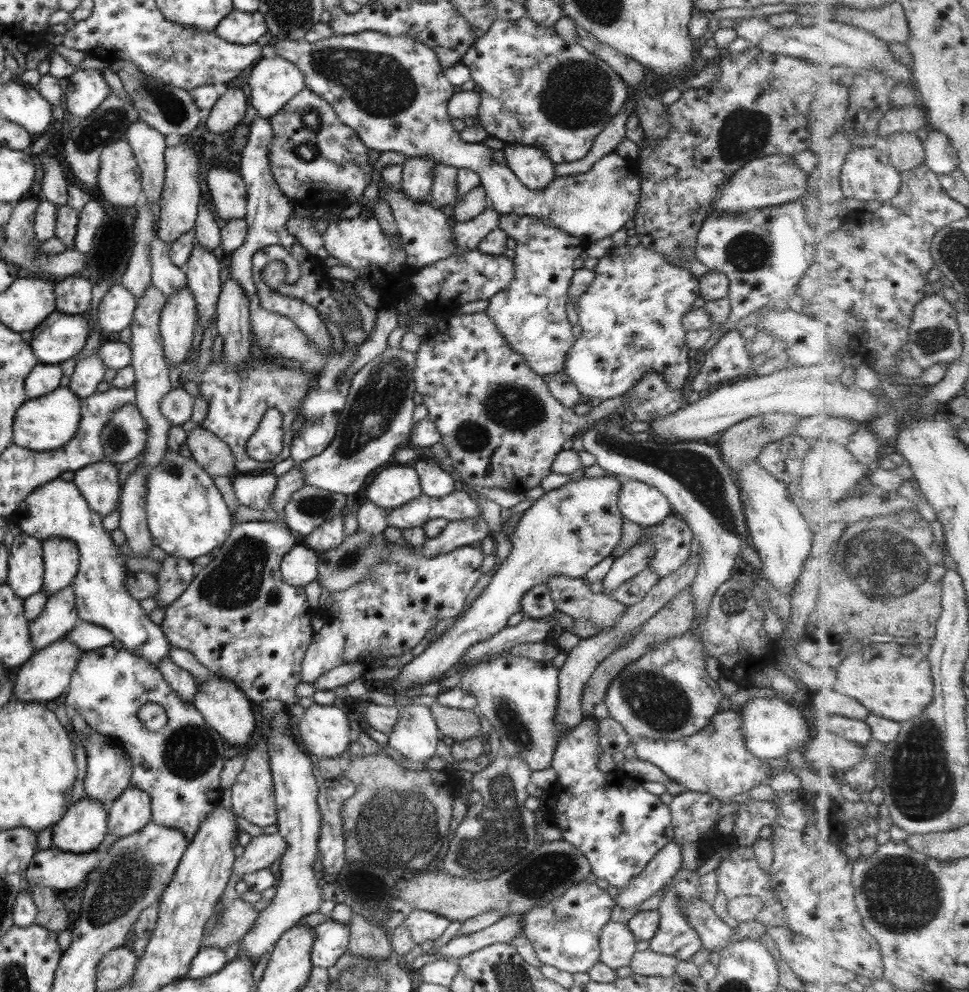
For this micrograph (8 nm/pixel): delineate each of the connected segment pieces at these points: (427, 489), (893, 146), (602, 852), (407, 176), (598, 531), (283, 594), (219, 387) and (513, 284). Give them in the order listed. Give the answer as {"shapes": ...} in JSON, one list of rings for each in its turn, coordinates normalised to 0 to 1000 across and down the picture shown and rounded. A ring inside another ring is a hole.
{"shapes":[[[[433,461],[424,468],[430,477],[436,498],[445,502],[461,500],[467,495],[467,479],[457,475],[444,463]]],[[[924,133],[914,139],[917,159],[930,175],[955,166],[956,153],[953,144],[944,134]]],[[[603,724],[593,734],[587,735],[582,741],[579,741],[575,746],[573,758],[569,766],[568,773],[573,777],[573,792],[579,796],[577,798],[578,808],[576,811],[559,815],[564,826],[568,826],[573,835],[577,835],[579,839],[579,847],[587,850],[591,855],[594,855],[605,866],[609,873],[609,879],[618,887],[624,887],[628,893],[633,893],[639,899],[643,897],[653,885],[655,885],[667,874],[667,871],[672,867],[672,864],[684,855],[685,851],[693,847],[695,838],[691,830],[691,817],[686,813],[679,802],[670,800],[657,786],[650,785],[648,781],[644,781],[639,777],[621,778],[616,775],[616,761],[620,760],[617,752],[617,731],[611,724]]],[[[419,159],[415,163],[414,181],[410,188],[424,203],[439,205],[439,198],[444,198],[444,190],[447,184],[447,170],[449,163],[445,159]]],[[[628,478],[566,487],[562,496],[538,517],[525,540],[528,548],[525,560],[512,569],[506,586],[485,613],[462,631],[453,644],[416,670],[401,693],[411,698],[451,685],[476,665],[482,653],[523,632],[525,621],[538,615],[537,603],[549,591],[560,588],[568,581],[600,584],[610,571],[630,560],[641,540],[642,520],[636,511],[639,489],[639,482],[634,483]]],[[[292,520],[291,523],[283,525],[253,525],[240,528],[230,548],[227,548],[227,555],[224,556],[223,560],[220,560],[211,572],[202,574],[199,585],[183,602],[183,605],[168,613],[170,620],[164,631],[172,648],[178,653],[193,655],[205,669],[214,673],[218,680],[238,688],[248,698],[253,700],[255,705],[263,710],[266,710],[268,706],[289,706],[294,712],[309,708],[310,704],[304,702],[303,696],[311,689],[311,681],[309,681],[309,678],[311,678],[311,665],[314,663],[317,653],[321,650],[323,639],[325,639],[321,634],[321,623],[327,618],[327,615],[319,612],[315,598],[311,597],[311,593],[294,589],[290,585],[288,570],[291,560],[294,560],[294,557],[298,556],[298,553],[304,549],[304,542],[300,535],[292,524]]],[[[257,348],[257,361],[258,366],[251,368],[246,372],[245,368],[236,367],[228,358],[226,361],[217,362],[216,366],[209,374],[206,375],[203,370],[204,356],[200,360],[200,367],[196,366],[195,358],[192,361],[186,363],[183,369],[186,370],[186,379],[188,385],[194,384],[199,385],[204,391],[204,396],[209,400],[209,403],[214,405],[214,418],[209,421],[209,425],[206,426],[207,431],[215,433],[218,438],[227,442],[237,453],[243,461],[243,478],[256,478],[256,479],[270,479],[273,477],[280,477],[282,470],[290,464],[294,464],[299,459],[299,451],[301,450],[302,435],[300,434],[300,426],[305,423],[307,418],[309,418],[309,411],[311,406],[314,404],[316,398],[316,389],[320,387],[322,379],[319,374],[314,374],[313,372],[299,372],[289,368],[288,366],[283,366],[279,359],[270,354],[265,348]],[[276,411],[284,411],[286,415],[290,417],[291,426],[291,453],[289,457],[278,466],[263,466],[255,460],[253,451],[255,443],[261,438],[265,427],[269,425],[271,417]]],[[[517,217],[514,229],[533,244],[528,261],[529,281],[521,291],[504,300],[499,316],[550,375],[559,379],[579,376],[584,357],[594,344],[583,319],[584,294],[592,274],[591,263],[602,257],[606,244],[577,230],[564,228],[554,219]]]]}

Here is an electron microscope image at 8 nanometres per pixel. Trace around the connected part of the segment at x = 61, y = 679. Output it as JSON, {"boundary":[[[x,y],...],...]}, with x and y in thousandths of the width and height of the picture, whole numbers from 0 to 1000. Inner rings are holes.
{"boundary":[[[64,642],[51,649],[47,653],[38,656],[34,661],[30,661],[25,670],[20,671],[20,676],[13,683],[11,705],[43,710],[58,706],[63,700],[67,699],[72,690],[75,674],[79,671],[84,657],[84,655],[79,655],[79,651],[73,645]]]}

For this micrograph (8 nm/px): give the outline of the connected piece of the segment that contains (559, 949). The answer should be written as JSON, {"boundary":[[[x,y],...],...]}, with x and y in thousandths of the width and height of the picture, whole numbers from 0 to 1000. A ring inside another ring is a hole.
{"boundary":[[[596,889],[567,910],[551,913],[538,921],[538,942],[548,951],[558,972],[587,982],[606,980],[617,969],[618,941],[620,934],[628,928],[633,913],[634,907],[625,897],[616,894],[614,890]]]}

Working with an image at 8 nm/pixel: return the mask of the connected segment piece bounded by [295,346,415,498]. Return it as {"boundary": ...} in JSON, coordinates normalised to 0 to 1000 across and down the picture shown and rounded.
{"boundary":[[[401,349],[380,365],[361,383],[359,398],[348,425],[348,435],[333,456],[308,468],[312,488],[359,502],[375,490],[375,484],[423,442],[426,410],[426,356]]]}

